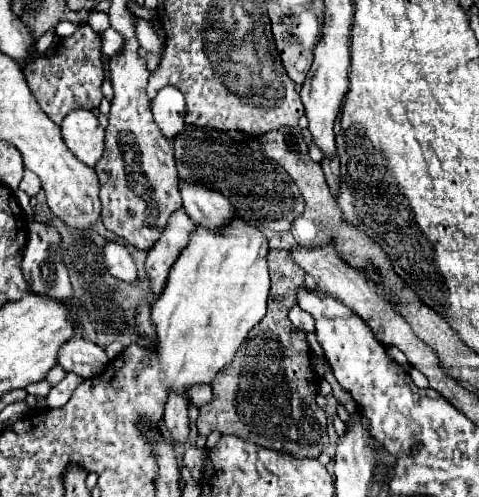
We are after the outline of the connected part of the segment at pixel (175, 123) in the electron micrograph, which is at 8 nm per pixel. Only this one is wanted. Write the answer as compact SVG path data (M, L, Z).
M173 85L159 89L157 97L151 101L153 119L167 139L173 139L183 131L185 125L185 97Z

